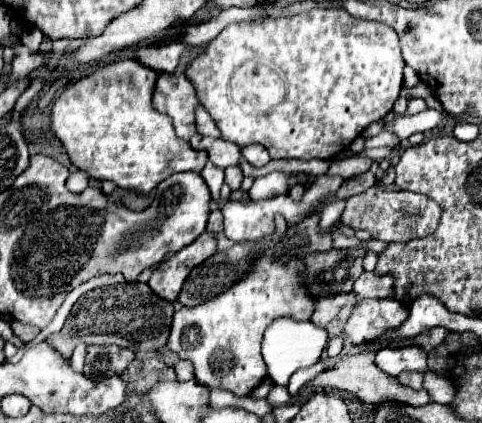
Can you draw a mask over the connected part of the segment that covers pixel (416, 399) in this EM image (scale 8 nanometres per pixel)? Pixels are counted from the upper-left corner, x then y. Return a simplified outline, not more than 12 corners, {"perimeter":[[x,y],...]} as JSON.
{"perimeter":[[383,346],[337,360],[307,383],[315,388],[335,388],[359,402],[425,406],[429,394],[399,386],[375,366]]}

